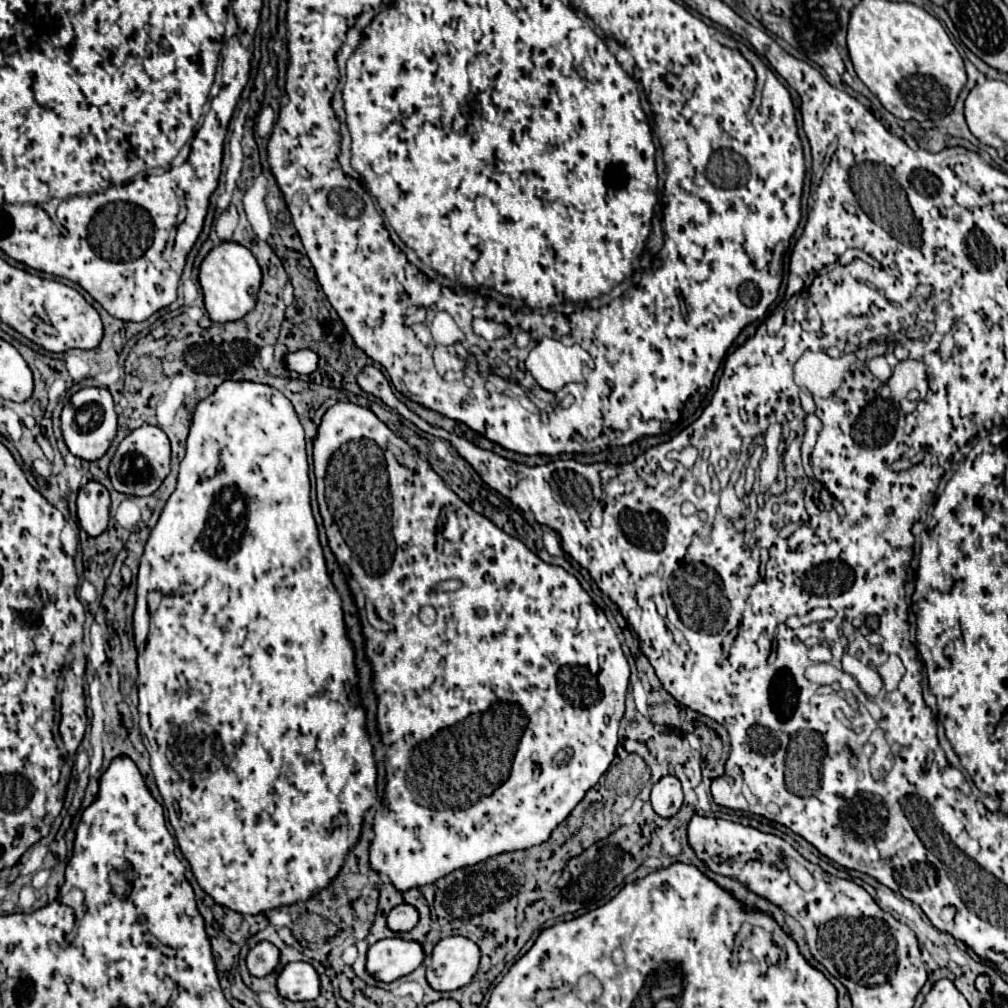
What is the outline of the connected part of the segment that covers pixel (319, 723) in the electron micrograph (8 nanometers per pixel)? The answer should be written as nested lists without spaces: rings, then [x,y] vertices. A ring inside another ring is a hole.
[[[224,382],[222,386],[218,386],[218,390],[204,398],[194,414],[192,414],[192,426],[190,426],[190,434],[188,434],[188,442],[186,442],[186,456],[180,460],[180,472],[178,472],[178,486],[172,492],[172,496],[168,498],[158,524],[154,526],[148,542],[146,542],[146,550],[144,556],[140,558],[140,572],[138,572],[138,586],[136,586],[136,608],[133,613],[133,636],[138,648],[138,676],[136,685],[138,689],[138,724],[142,736],[144,736],[144,744],[148,744],[148,754],[150,754],[150,762],[152,762],[152,772],[154,772],[154,780],[156,786],[164,798],[164,806],[168,810],[168,820],[174,828],[174,836],[176,842],[184,854],[184,858],[190,862],[192,874],[198,880],[200,888],[210,894],[218,904],[236,910],[240,914],[260,914],[278,906],[286,906],[286,904],[294,904],[294,902],[302,902],[306,898],[312,896],[314,890],[324,888],[330,884],[330,880],[338,874],[340,866],[344,864],[344,858],[350,850],[352,844],[356,844],[358,836],[360,836],[360,826],[362,826],[362,818],[366,814],[366,810],[372,806],[374,798],[376,798],[376,766],[374,766],[374,758],[372,758],[372,746],[368,742],[368,734],[364,728],[364,708],[358,706],[358,694],[356,694],[356,668],[354,668],[354,650],[352,644],[346,636],[346,626],[342,620],[342,600],[336,592],[336,588],[332,586],[332,580],[326,572],[326,564],[324,564],[324,556],[322,556],[322,546],[318,540],[318,528],[312,516],[312,508],[310,508],[310,478],[308,478],[308,460],[306,460],[306,442],[304,442],[304,430],[300,420],[296,418],[296,412],[290,404],[290,400],[278,392],[272,386],[264,386],[264,384],[254,384],[254,382]],[[152,596],[162,596],[158,604],[152,604]]]

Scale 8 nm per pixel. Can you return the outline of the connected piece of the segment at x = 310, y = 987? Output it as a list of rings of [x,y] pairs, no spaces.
[[[294,962],[282,968],[276,980],[278,994],[292,1002],[310,1002],[320,994],[316,970],[306,962]]]

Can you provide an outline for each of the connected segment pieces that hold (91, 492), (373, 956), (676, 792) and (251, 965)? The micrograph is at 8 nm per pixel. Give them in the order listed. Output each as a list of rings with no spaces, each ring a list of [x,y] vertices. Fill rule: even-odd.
[[[88,482],[86,486],[80,488],[76,508],[80,526],[86,530],[88,536],[96,538],[106,530],[110,496],[100,482]]]
[[[386,938],[368,948],[366,972],[378,982],[394,982],[414,972],[422,962],[424,952],[418,942]]]
[[[664,776],[652,788],[652,808],[658,816],[670,818],[682,806],[682,786],[676,776]]]
[[[258,942],[246,956],[246,966],[252,976],[266,976],[270,974],[278,964],[280,952],[270,942]]]

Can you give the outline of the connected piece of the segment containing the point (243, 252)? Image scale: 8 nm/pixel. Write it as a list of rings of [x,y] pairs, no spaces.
[[[222,242],[214,246],[206,258],[200,264],[200,274],[198,274],[202,292],[204,292],[204,306],[208,310],[208,316],[212,322],[230,322],[230,320],[240,320],[246,316],[254,304],[256,304],[256,294],[260,288],[262,272],[252,256],[252,252],[236,242]]]

